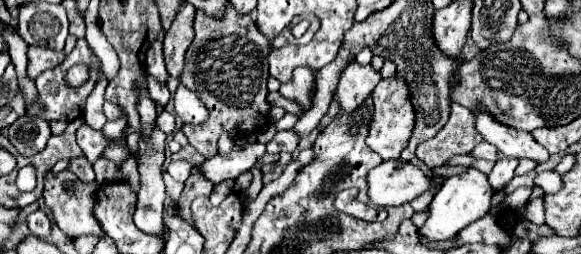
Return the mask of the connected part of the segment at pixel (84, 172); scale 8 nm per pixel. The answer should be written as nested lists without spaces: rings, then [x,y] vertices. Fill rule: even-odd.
[[[82,156],[82,158],[74,158],[72,164],[70,164],[70,170],[80,178],[80,182],[88,184],[94,180],[94,170],[92,170],[92,164]]]

